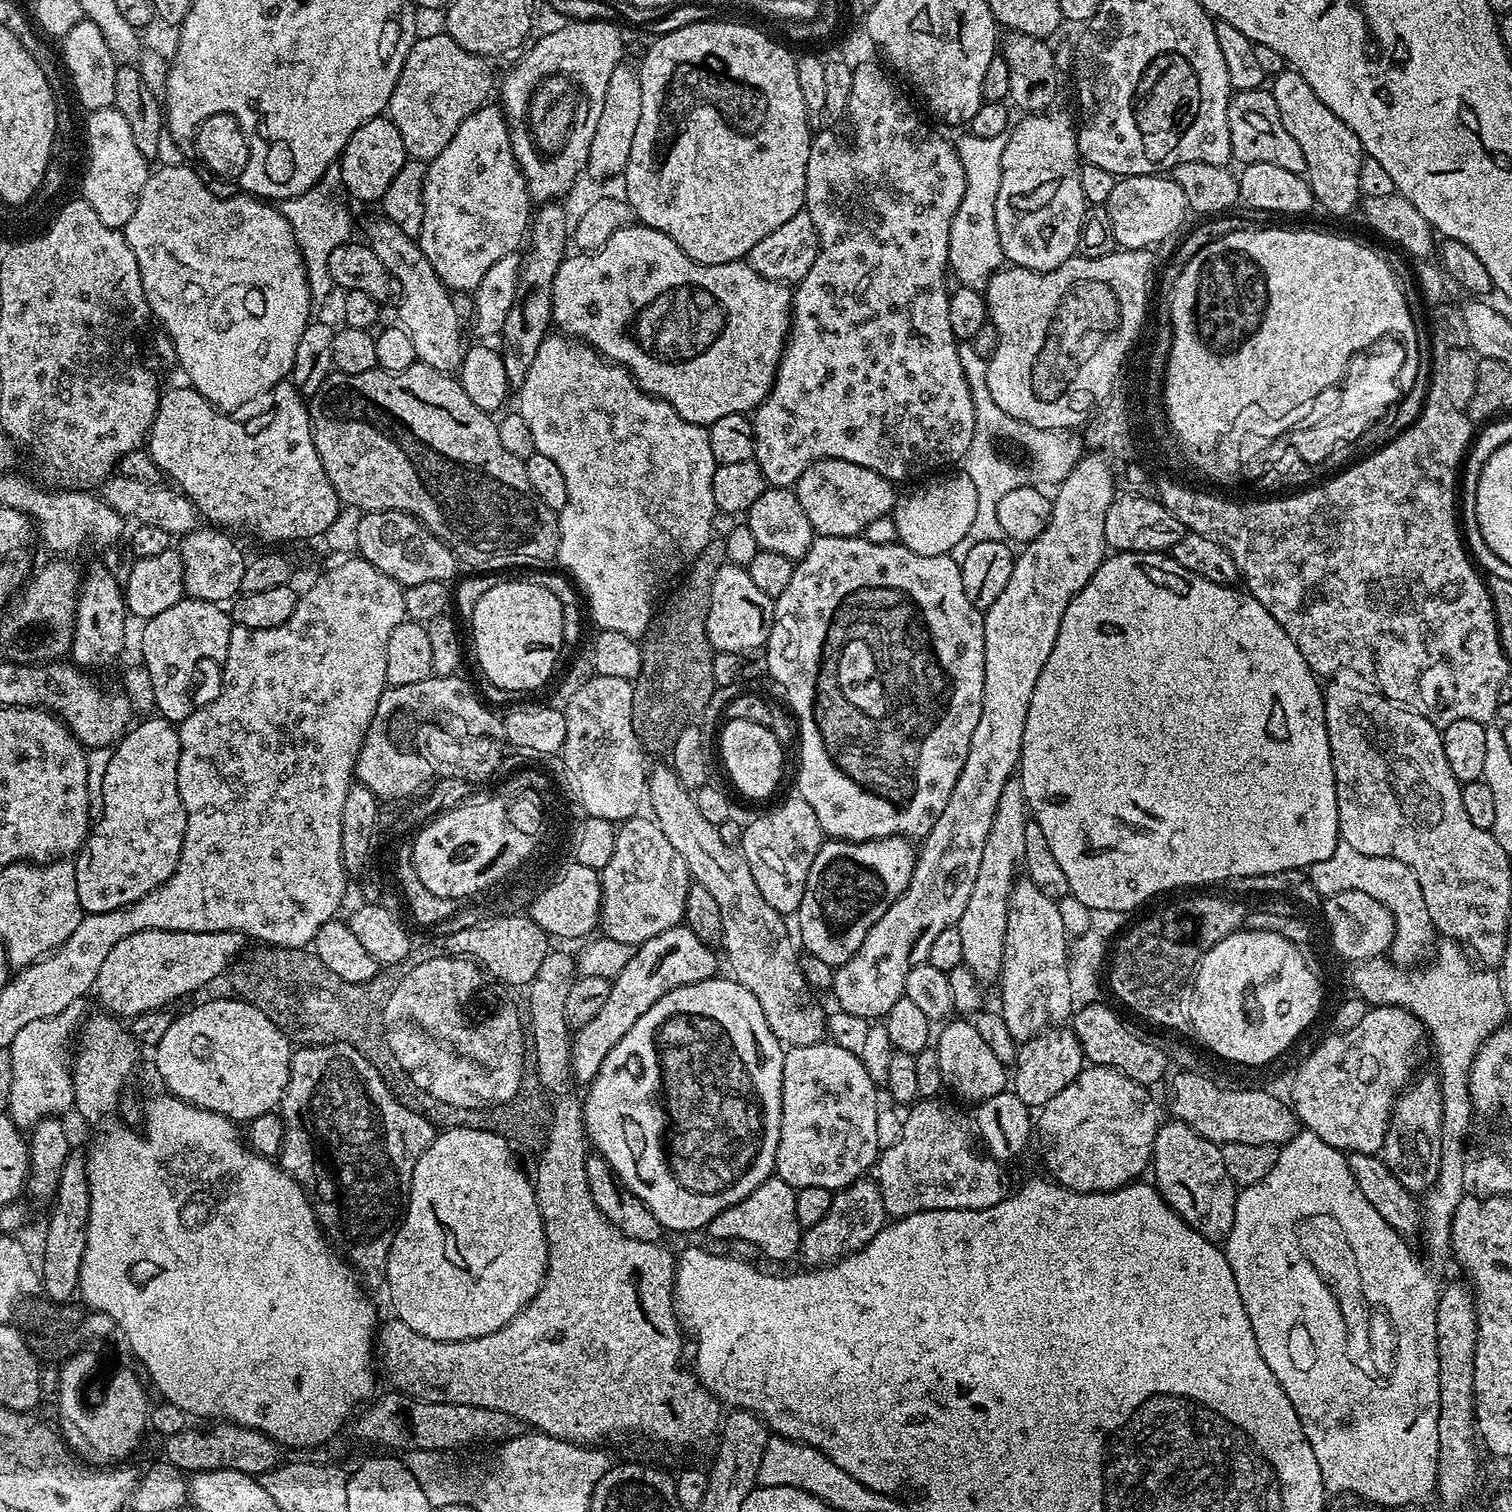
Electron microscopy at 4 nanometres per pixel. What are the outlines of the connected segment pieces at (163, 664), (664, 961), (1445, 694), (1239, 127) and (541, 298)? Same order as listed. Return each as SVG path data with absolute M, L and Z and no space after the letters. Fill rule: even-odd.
M185 598L170 606L170 610L154 614L154 618L146 622L142 654L154 686L155 711L177 726L192 713L194 707L188 691L192 688L196 667L203 660L222 662L226 658L234 621L225 609L223 612L220 608L223 607L211 600Z
M677 926L650 938L639 945L636 953L621 968L621 972L612 980L610 998L606 998L606 1006L598 1010L598 1014L586 1024L575 1029L572 1038L572 1070L577 1081L587 1086L592 1083L606 1054L614 1050L614 1046L670 990L678 986L686 986L694 982L711 980L717 975L716 956L713 949L704 944L698 934L694 934L687 926Z
M1439 366L1433 367L1430 383L1427 385L1427 396L1424 402L1424 408L1420 412L1420 416L1407 429L1396 434L1383 447L1377 448L1371 454L1365 455L1363 458L1357 459L1355 462L1349 463L1343 470L1348 473L1344 475L1342 470L1335 473L1333 480L1328 480L1325 484L1320 484L1317 488L1313 486L1305 487L1303 490L1296 490L1293 496L1280 496L1277 500L1252 500L1249 504L1235 504L1232 500L1227 500L1224 496L1215 496L1212 492L1199 492L1196 488L1187 488L1184 484L1179 484L1176 478L1171 475L1159 483L1160 492L1163 492L1164 502L1163 507L1174 514L1178 518L1185 529L1194 534L1202 534L1202 538L1210 538L1210 542L1219 542L1222 547L1228 551L1230 558L1234 558L1236 568L1240 572L1240 580L1243 587L1246 589L1248 595L1255 598L1258 602L1262 602L1262 606L1266 606L1266 610L1270 610L1270 614L1274 618L1274 622L1278 622L1278 626L1282 626L1282 630L1286 630L1286 634L1290 634L1290 638L1294 642L1294 646L1298 646L1298 650L1302 654L1302 658L1306 658L1306 662L1311 666L1313 672L1317 677L1325 678L1331 672L1336 672L1339 668L1349 668L1352 672L1357 672L1360 676L1373 676L1376 679L1375 687L1379 689L1383 695L1387 696L1394 704L1401 705L1406 708L1411 708L1413 712L1417 712L1419 716L1425 716L1431 724L1443 726L1450 722L1458 722L1459 720L1473 720L1482 725L1487 725L1490 718L1493 719L1497 715L1497 708L1499 706L1498 696L1502 689L1502 684L1506 681L1507 674L1510 671L1510 658L1502 650L1500 645L1500 632L1496 628L1496 610L1492 606L1492 596L1488 593L1487 583L1482 579L1480 581L1481 573L1474 567L1473 561L1470 559L1470 553L1462 539L1460 525L1458 523L1458 473L1461 471L1462 465L1466 459L1466 453L1474 439L1474 424L1469 420L1467 415L1461 409L1455 408L1450 402L1450 397L1446 394L1446 385L1442 382L1442 370Z
M1261 86L1254 90L1236 92L1228 101L1228 125L1230 126L1230 146L1232 160L1241 165L1254 162L1270 162L1282 166L1282 170L1306 173L1306 158L1298 142L1282 126L1282 114L1278 114L1278 102L1274 102L1271 91Z
M544 202L535 209L530 220L530 244L532 246L523 259L519 279L516 282L516 297L506 316L502 331L504 341L498 344L502 366L506 366L506 378L509 389L519 390L526 382L534 358L538 355L538 346L542 346L544 337L549 335L552 324L552 283L558 266L564 261L570 248L570 216L560 202Z

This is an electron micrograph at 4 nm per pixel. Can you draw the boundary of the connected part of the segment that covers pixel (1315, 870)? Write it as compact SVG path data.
M1341 842L1337 844L1334 854L1326 858L1326 862L1312 865L1310 884L1313 884L1324 898L1342 890L1362 890L1362 894L1370 894L1370 898L1378 898L1378 902L1382 902L1382 906L1390 910L1396 927L1394 942L1390 949L1392 963L1416 966L1425 959L1424 954L1427 950L1429 953L1430 948L1427 948L1427 944L1431 945L1432 936L1434 937L1430 910L1426 910L1426 898L1422 898L1422 886L1418 886L1418 878L1414 870L1406 866L1406 862L1398 862L1389 856L1358 854L1354 846Z

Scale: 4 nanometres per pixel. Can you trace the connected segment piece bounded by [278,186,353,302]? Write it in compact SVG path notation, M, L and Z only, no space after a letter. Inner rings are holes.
M324 186L314 187L309 192L304 192L301 196L295 196L289 200L281 200L278 207L286 218L286 222L290 222L294 230L294 238L298 242L306 266L313 301L320 302L334 292L328 265L330 253L353 239L352 216L324 189Z

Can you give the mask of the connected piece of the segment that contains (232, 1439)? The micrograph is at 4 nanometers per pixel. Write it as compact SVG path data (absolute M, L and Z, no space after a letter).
M216 1422L208 1427L212 1428L203 1432L196 1426L190 1426L182 1434L167 1437L163 1441L163 1459L185 1474L210 1470L242 1470L246 1474L259 1478L277 1467L281 1459L279 1458L281 1449L276 1441L271 1440L266 1434L241 1424L227 1422Z

